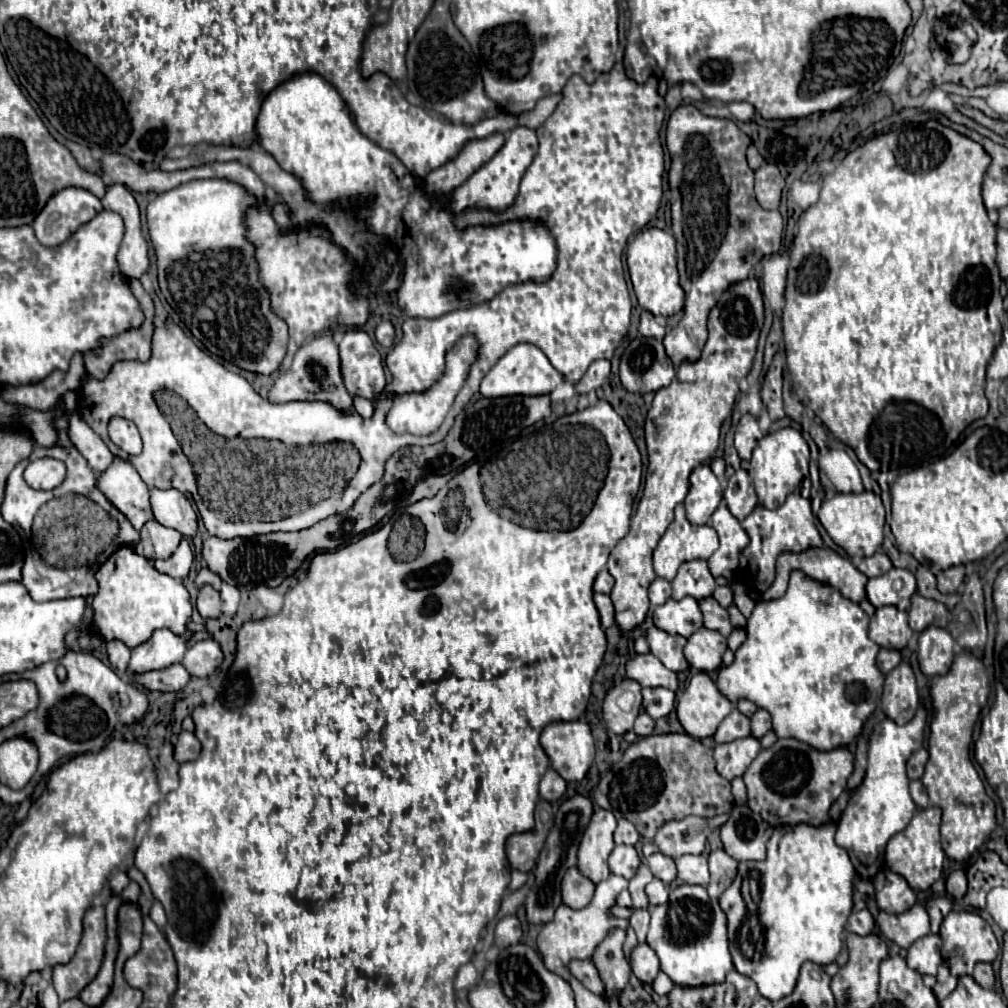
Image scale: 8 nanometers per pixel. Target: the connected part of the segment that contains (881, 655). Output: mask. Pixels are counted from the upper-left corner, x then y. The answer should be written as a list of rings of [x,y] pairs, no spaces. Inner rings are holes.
[[[880,650],[878,652],[876,666],[878,666],[878,670],[882,670],[882,674],[888,674],[898,664],[900,664],[900,654],[896,650]]]

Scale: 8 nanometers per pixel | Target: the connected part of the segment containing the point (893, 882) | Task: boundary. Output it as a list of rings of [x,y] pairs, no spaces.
[[[888,868],[880,870],[872,878],[872,886],[880,910],[886,910],[890,914],[902,914],[916,904],[916,894],[908,886],[908,882],[900,874],[894,874]]]

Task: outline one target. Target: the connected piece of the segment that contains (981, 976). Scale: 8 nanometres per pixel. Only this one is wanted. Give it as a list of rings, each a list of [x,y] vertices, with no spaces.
[[[980,962],[976,968],[974,968],[974,980],[982,986],[982,988],[992,988],[994,986],[994,972],[992,972],[992,966],[990,964],[984,964]]]

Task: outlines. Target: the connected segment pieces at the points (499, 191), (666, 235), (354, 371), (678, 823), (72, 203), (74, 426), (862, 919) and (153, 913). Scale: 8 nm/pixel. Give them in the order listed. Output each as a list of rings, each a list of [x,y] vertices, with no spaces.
[[[516,126],[510,132],[510,136],[506,138],[506,144],[502,146],[502,150],[498,150],[498,154],[494,154],[494,158],[490,162],[486,162],[486,166],[478,168],[458,190],[454,190],[454,194],[450,196],[450,210],[454,214],[460,214],[464,208],[470,208],[470,206],[506,210],[514,202],[520,180],[522,180],[524,172],[528,170],[528,166],[532,164],[536,150],[538,150],[536,132],[530,128],[524,128],[524,126]]]
[[[660,228],[640,230],[626,250],[626,264],[630,280],[634,284],[634,294],[642,308],[652,312],[654,316],[672,316],[682,310],[684,290],[680,286],[676,270],[676,240],[668,230]]]
[[[348,330],[338,344],[344,386],[350,396],[374,400],[386,388],[382,356],[364,330]]]
[[[686,816],[682,820],[670,820],[654,836],[654,844],[664,856],[680,858],[684,854],[702,854],[710,834],[706,818]]]
[[[82,188],[56,192],[36,216],[32,228],[42,246],[60,246],[100,212],[100,200]]]
[[[78,412],[72,414],[70,418],[70,428],[68,428],[72,444],[80,450],[80,454],[88,460],[90,468],[96,474],[102,474],[106,468],[110,468],[110,462],[114,460],[114,454],[108,450],[108,446],[86,426],[86,422],[80,418]]]
[[[860,910],[860,912],[852,912],[848,922],[846,922],[846,930],[854,932],[858,936],[868,936],[874,932],[874,918],[868,910]]]
[[[152,902],[152,908],[150,908],[150,918],[152,922],[162,930],[164,924],[166,924],[166,914],[164,914],[164,908],[160,902]]]

